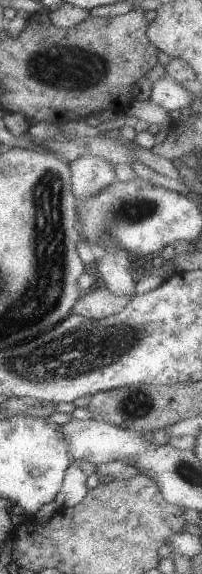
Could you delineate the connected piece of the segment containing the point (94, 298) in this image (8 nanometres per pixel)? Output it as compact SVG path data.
M104 285L102 287L97 286L84 292L78 298L78 301L72 307L72 312L99 320L122 311L129 304L130 298L114 295Z

